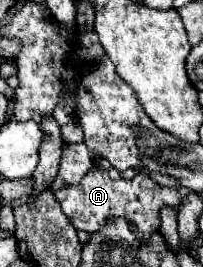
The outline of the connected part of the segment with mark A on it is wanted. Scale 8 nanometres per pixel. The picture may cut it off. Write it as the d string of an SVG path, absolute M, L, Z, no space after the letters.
M90 169L88 175L82 177L82 181L74 187L62 187L54 191L58 203L62 205L64 215L70 219L70 223L86 233L98 231L108 217L126 217L128 221L136 221L136 231L142 241L152 235L160 227L160 207L170 205L174 209L180 207L180 195L174 187L160 187L156 185L146 173L136 175L132 181L124 179L112 179L108 171Z

